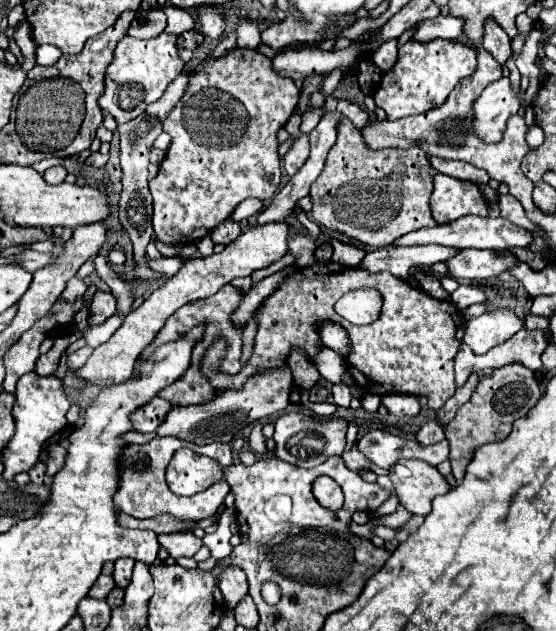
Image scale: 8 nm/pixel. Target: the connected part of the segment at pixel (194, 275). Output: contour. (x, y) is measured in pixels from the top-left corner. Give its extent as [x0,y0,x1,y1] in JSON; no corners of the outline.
[74,223,288,387]

